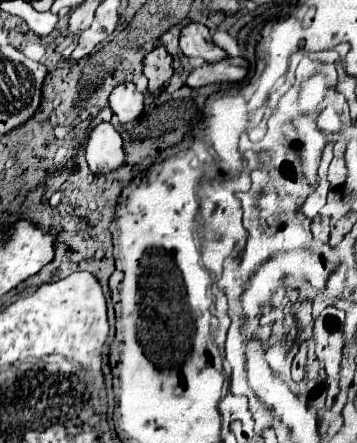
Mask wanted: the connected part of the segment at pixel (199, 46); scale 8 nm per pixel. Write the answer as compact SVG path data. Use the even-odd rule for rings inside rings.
M188 23L182 27L180 51L186 57L202 57L208 63L216 63L226 57L226 53L212 43L210 31L202 23Z

